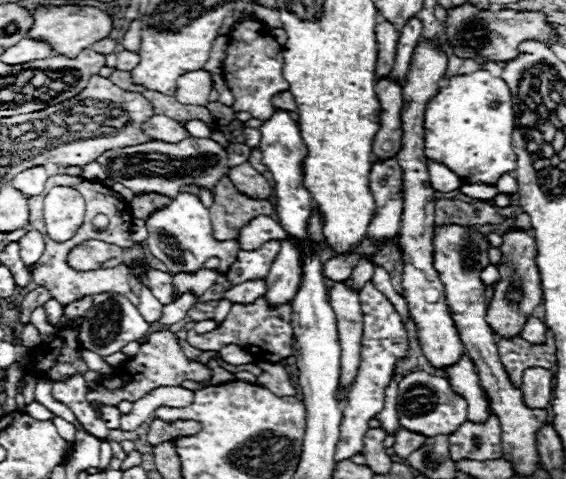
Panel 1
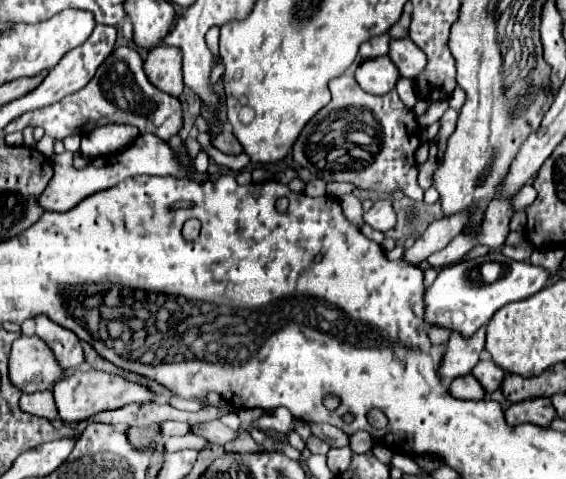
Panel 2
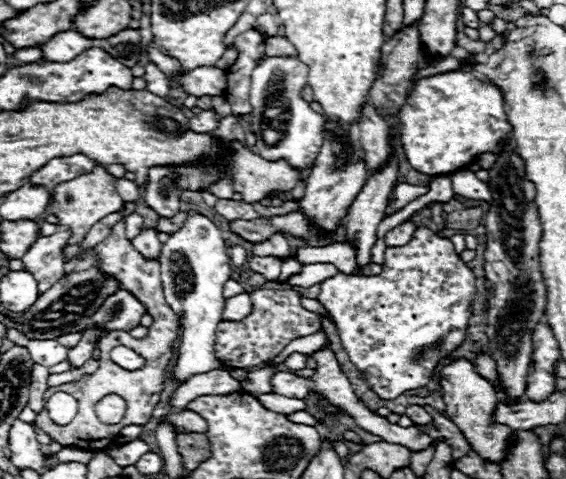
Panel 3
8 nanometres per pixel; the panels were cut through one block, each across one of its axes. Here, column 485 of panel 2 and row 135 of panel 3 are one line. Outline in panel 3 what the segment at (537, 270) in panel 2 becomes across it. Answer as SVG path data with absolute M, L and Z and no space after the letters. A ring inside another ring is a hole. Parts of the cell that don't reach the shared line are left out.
M272 56L252 70L250 84L250 104L252 104L252 122L250 130L256 134L256 150L268 160L288 160L294 168L306 170L314 166L314 160L322 148L326 136L326 118L310 108L310 104L300 96L302 88L308 82L310 68L300 62L296 56ZM264 130L280 132L280 140L274 146L268 146L262 138Z

